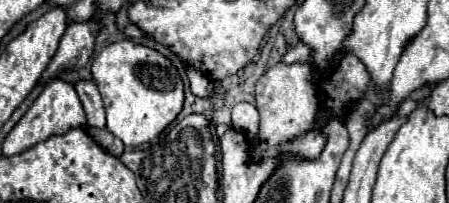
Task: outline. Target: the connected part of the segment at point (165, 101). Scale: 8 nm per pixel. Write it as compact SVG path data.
M120 40L110 46L106 46L92 62L92 76L94 82L102 94L104 108L106 108L106 128L112 136L120 138L124 146L140 146L152 138L156 138L182 110L184 102L184 86L178 70L170 64L168 58L164 58L154 48L134 44L132 40Z

